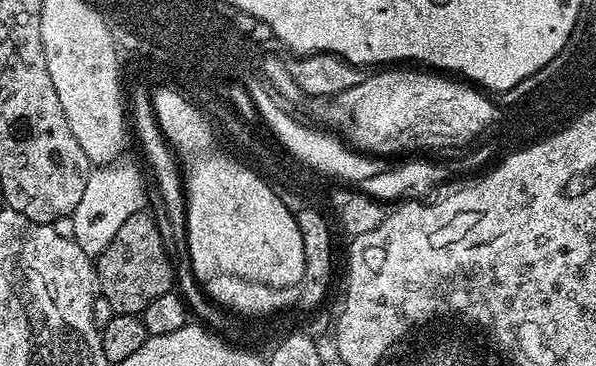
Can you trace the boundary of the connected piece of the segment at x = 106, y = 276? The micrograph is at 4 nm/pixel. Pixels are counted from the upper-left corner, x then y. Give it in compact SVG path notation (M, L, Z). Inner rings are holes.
M142 210L131 214L119 234L111 238L111 246L96 257L97 286L100 295L105 295L114 313L122 316L136 316L159 294L174 291L174 264L169 255L166 237L161 237L161 228Z

